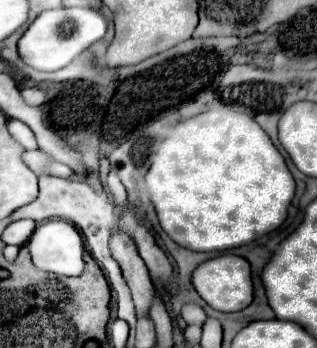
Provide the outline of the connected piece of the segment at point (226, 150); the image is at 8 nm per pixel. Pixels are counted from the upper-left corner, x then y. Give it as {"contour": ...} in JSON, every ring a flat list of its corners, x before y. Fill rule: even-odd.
{"contour":[[210,110,180,122,162,142,148,170,146,184,162,230,178,246,194,252,222,252,276,230,286,220,288,206,296,192,296,182,286,160,270,136,256,120,232,110]]}

